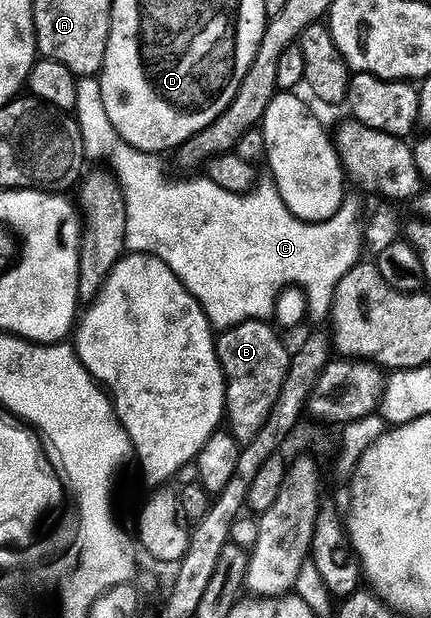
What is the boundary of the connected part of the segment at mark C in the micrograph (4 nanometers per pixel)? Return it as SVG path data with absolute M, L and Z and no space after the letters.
M83 76L78 79L77 100L75 101L73 117L79 126L81 140L83 141L83 152L88 159L101 157L105 146L111 146L107 150L111 156L112 167L110 166L110 169L123 190L123 199L125 200L126 249L136 254L156 254L158 258L165 260L165 264L169 264L169 268L181 280L184 288L197 300L197 304L201 304L205 316L211 321L211 325L216 331L222 332L228 326L236 326L242 322L248 322L251 318L260 320L270 319L275 313L277 296L287 286L298 286L303 291L307 301L307 318L310 321L315 321L315 324L323 324L328 321L335 285L339 283L341 276L345 276L345 272L349 272L349 268L353 268L355 263L360 261L361 258L361 254L359 254L359 250L361 251L361 214L359 218L359 202L357 199L351 198L351 196L344 197L341 208L337 208L337 212L326 215L322 220L304 220L300 215L289 212L289 208L281 200L277 186L274 186L271 182L260 181L258 185L248 190L245 194L225 192L225 188L221 188L221 184L213 184L213 180L206 176L200 176L200 178L195 178L199 176L187 176L184 177L187 178L184 182L170 182L163 172L162 164L159 163L160 155L158 153L133 148L133 144L129 144L119 137L119 133L115 131L109 116L105 112L105 104L101 104L101 88L99 87L99 79L95 76Z

